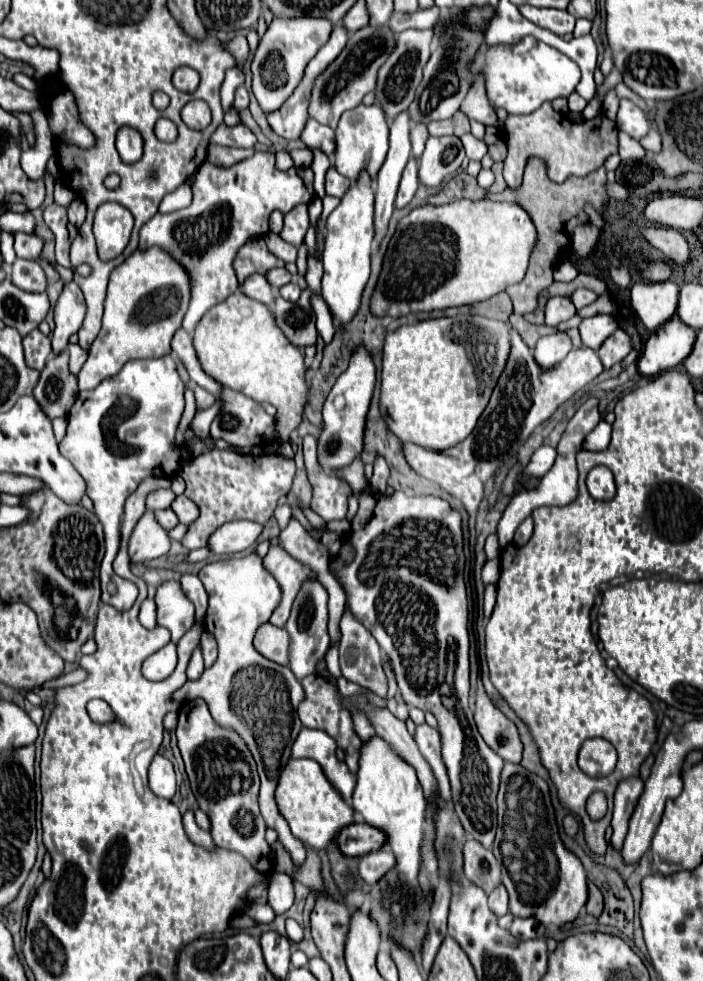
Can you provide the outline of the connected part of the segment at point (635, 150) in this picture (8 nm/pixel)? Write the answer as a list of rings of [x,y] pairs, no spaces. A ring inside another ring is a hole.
[[[618,132],[618,154],[622,160],[640,160],[644,156],[644,148],[626,132]]]

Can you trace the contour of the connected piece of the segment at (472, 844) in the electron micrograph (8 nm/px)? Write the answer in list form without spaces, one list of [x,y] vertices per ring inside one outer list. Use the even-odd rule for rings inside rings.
[[[468,840],[464,846],[464,874],[472,884],[484,888],[486,894],[500,886],[500,866],[494,854],[476,840]]]

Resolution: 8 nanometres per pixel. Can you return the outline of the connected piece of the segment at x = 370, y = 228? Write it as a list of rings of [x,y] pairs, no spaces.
[[[360,172],[358,180],[352,182],[348,192],[342,196],[340,204],[326,220],[324,236],[324,276],[322,276],[322,296],[328,302],[332,314],[342,322],[350,322],[360,306],[362,290],[370,276],[370,254],[374,238],[374,188],[368,172]]]

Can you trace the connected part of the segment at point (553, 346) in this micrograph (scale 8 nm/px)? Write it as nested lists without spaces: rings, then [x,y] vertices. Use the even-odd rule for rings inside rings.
[[[558,332],[538,340],[534,348],[534,358],[546,370],[546,368],[554,368],[570,350],[572,350],[570,338],[564,332]]]

